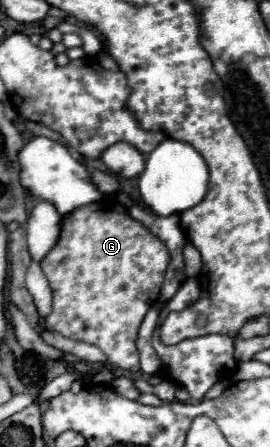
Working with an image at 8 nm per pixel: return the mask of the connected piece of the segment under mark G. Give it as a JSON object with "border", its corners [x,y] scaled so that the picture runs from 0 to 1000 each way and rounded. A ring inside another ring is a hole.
{"border":[[[378,445],[378,450],[356,450],[356,454],[333,454],[333,459],[311,459],[296,468],[274,468],[259,481],[244,481],[230,490],[230,521],[222,521],[222,539],[207,544],[207,553],[178,566],[178,575],[163,575],[163,593],[148,584],[148,597],[163,597],[163,615],[185,633],[185,647],[193,647],[193,664],[200,664],[200,682],[193,682],[193,700],[163,714],[163,732],[170,736],[193,736],[193,740],[215,740],[230,745],[237,754],[259,754],[274,763],[311,763],[311,767],[333,767],[333,772],[356,772],[385,785],[385,794],[400,799],[393,803],[393,817],[415,821],[415,826],[452,826],[452,830],[481,830],[481,834],[504,834],[519,830],[519,803],[511,803],[511,776],[504,776],[504,754],[511,754],[511,736],[519,736],[519,723],[541,705],[541,696],[585,673],[593,664],[593,642],[600,642],[600,629],[607,629],[607,606],[622,597],[622,584],[630,584],[630,570],[622,570],[622,557],[607,553],[607,544],[593,535],[578,535],[533,503],[519,503],[511,494],[496,494],[474,477],[474,468],[422,450],[422,445]]]}

